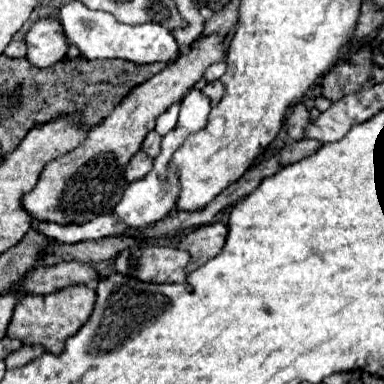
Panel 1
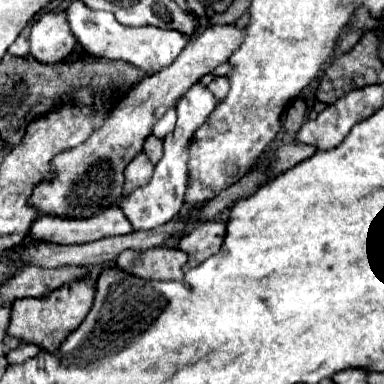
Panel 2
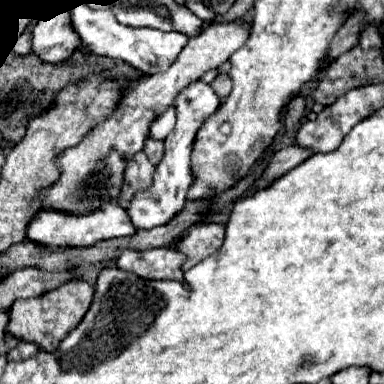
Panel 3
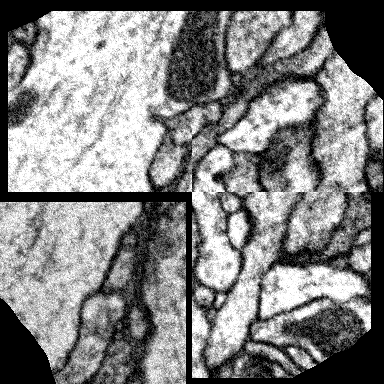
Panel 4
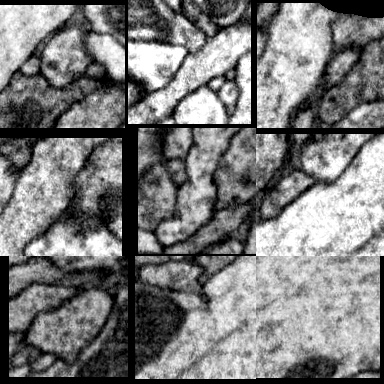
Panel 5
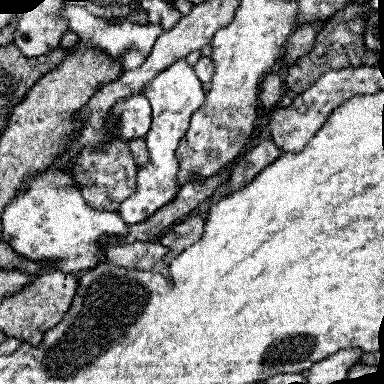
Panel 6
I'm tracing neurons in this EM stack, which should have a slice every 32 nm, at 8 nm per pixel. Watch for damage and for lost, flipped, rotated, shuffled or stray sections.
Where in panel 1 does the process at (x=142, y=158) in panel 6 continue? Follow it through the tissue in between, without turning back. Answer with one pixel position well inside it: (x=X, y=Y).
(x=152, y=144)

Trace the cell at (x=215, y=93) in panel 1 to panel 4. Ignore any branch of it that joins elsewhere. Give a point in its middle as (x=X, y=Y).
(x=203, y=297)

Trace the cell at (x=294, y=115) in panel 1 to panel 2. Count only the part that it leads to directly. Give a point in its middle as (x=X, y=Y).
(x=296, y=115)

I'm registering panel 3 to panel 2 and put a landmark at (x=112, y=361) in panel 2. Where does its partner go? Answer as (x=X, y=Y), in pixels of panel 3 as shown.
(x=112, y=361)

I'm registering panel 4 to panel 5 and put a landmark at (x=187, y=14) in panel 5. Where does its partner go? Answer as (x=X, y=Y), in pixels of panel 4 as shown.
(x=277, y=349)

